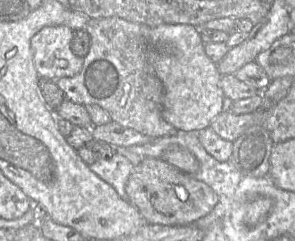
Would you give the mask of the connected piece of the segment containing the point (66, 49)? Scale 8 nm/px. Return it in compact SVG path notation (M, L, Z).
M47 26L30 40L30 50L35 70L40 78L56 81L63 77L76 76L82 69L84 58L75 55L71 49L74 31L67 26Z

